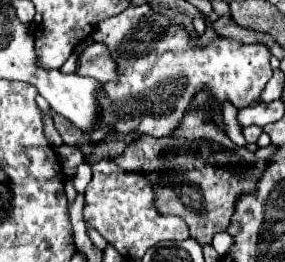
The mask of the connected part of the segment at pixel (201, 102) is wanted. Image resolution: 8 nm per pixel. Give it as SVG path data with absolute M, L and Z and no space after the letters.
M202 89L194 97L190 111L182 119L182 127L170 137L154 139L150 135L140 135L132 141L132 151L144 151L144 155L158 155L158 163L152 169L142 171L154 187L154 203L160 215L178 215L190 227L190 237L200 245L212 241L212 235L226 231L230 217L234 213L236 199L254 189L256 179L264 169L264 159L254 157L244 147L234 145L216 123L208 121L208 91Z

